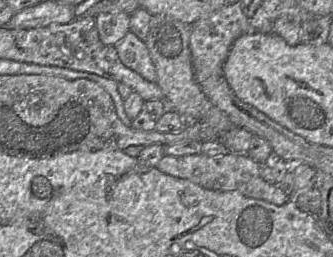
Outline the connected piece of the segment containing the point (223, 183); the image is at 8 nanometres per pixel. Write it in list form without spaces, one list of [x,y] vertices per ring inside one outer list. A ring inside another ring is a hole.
[[[227,153],[219,156],[192,154],[184,156],[164,155],[156,168],[165,174],[187,179],[202,188],[215,191],[236,191],[244,196],[265,200],[275,205],[283,205],[292,198],[277,185],[270,184],[260,177],[260,165],[245,153]]]

